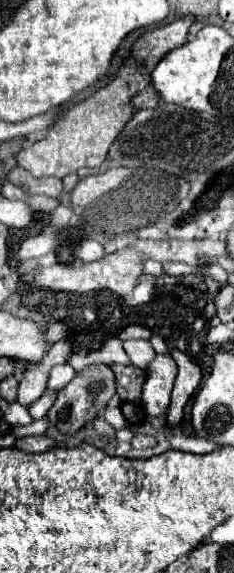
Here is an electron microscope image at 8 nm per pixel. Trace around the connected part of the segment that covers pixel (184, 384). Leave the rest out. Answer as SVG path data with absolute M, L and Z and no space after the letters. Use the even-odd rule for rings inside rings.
M173 350L171 356L177 362L179 374L175 378L175 386L173 386L173 396L171 396L171 406L167 410L167 426L175 428L181 418L183 418L183 408L187 404L187 400L191 398L191 394L195 392L195 388L201 382L201 368L199 364L191 362L183 352Z

